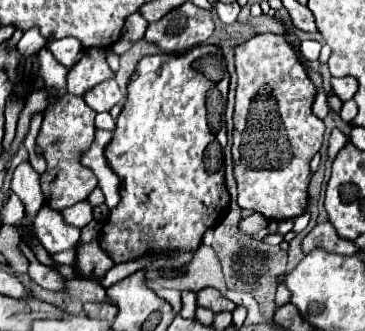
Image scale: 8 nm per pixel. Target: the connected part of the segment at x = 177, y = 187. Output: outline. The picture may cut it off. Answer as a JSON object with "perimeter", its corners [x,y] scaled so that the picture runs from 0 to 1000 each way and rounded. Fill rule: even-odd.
{"perimeter":[[[545,136],[545,142],[529,142],[529,148],[501,154],[501,160],[479,160],[479,166],[408,166],[408,172],[392,172],[375,190],[375,202],[370,202],[370,215],[364,215],[364,227],[353,233],[353,251],[348,251],[348,305],[342,305],[326,353],[321,353],[310,426],[299,432],[299,450],[288,450],[288,468],[299,474],[299,498],[310,498],[310,517],[332,541],[332,607],[315,631],[304,631],[299,662],[282,680],[282,704],[277,704],[277,746],[293,752],[299,776],[315,795],[337,795],[337,789],[359,789],[370,776],[386,776],[397,758],[452,758],[452,764],[479,764],[479,770],[496,764],[496,758],[534,758],[556,704],[573,686],[584,686],[605,668],[605,656],[616,644],[616,619],[627,613],[627,583],[616,571],[616,517],[567,523],[562,498],[556,498],[556,456],[589,420],[589,408],[578,402],[578,390],[567,378],[562,293],[567,293],[567,275],[595,263],[595,251],[605,239],[627,239],[627,221],[622,221],[622,202],[616,202],[605,142],[595,142],[595,136]]]}

